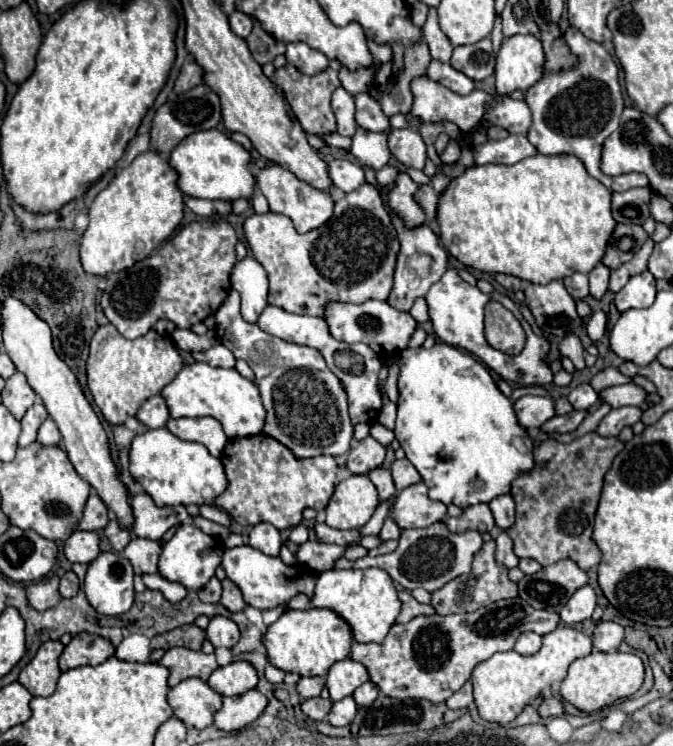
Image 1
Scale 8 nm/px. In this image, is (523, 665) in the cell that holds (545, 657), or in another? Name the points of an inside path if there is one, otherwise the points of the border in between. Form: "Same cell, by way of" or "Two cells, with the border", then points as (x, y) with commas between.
Same cell, by way of (534, 662)

